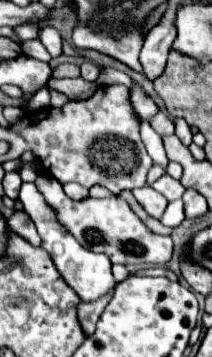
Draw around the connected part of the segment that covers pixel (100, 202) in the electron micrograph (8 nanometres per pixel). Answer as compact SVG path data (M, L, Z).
M32 161L30 165L38 173L38 179L36 179L38 189L42 191L46 201L58 211L58 217L62 219L64 227L76 237L76 241L82 247L86 247L94 253L104 253L110 257L112 263L122 263L122 265L142 265L142 263L164 265L170 261L172 247L174 247L172 237L164 237L164 235L150 231L138 219L138 215L128 207L128 203L124 199L120 199L120 197L106 197L106 199L86 197L82 201L74 201L64 193L62 185L54 177L40 171L38 161Z

